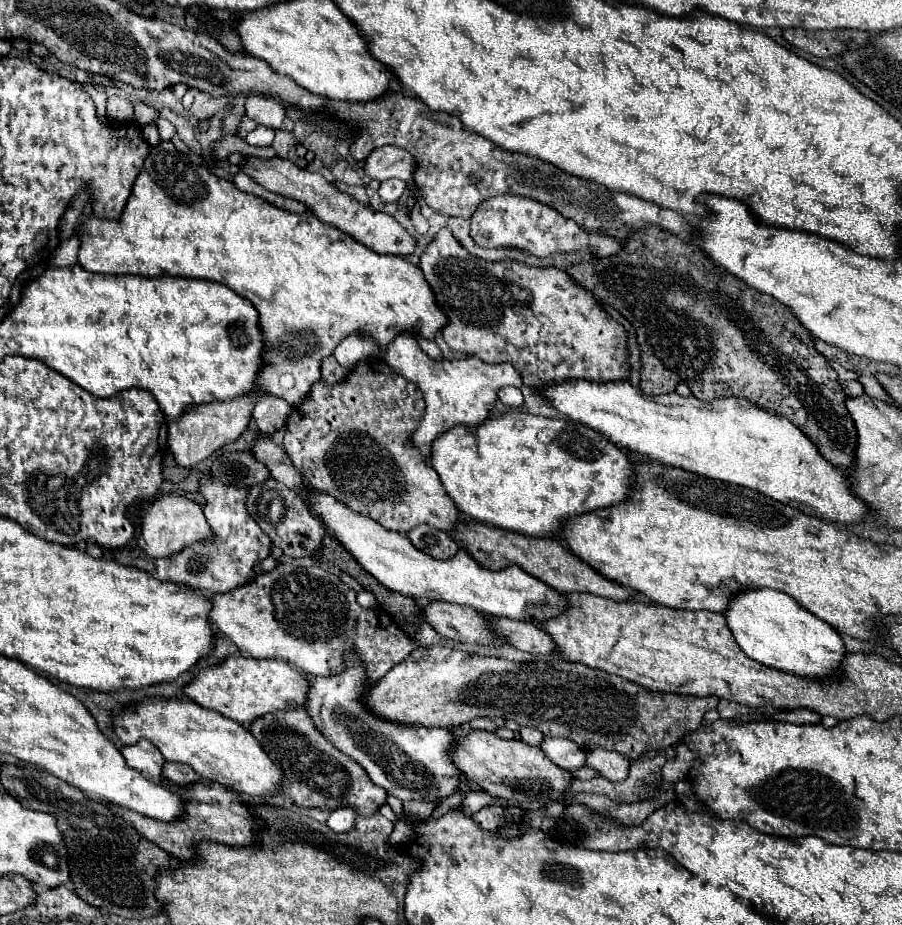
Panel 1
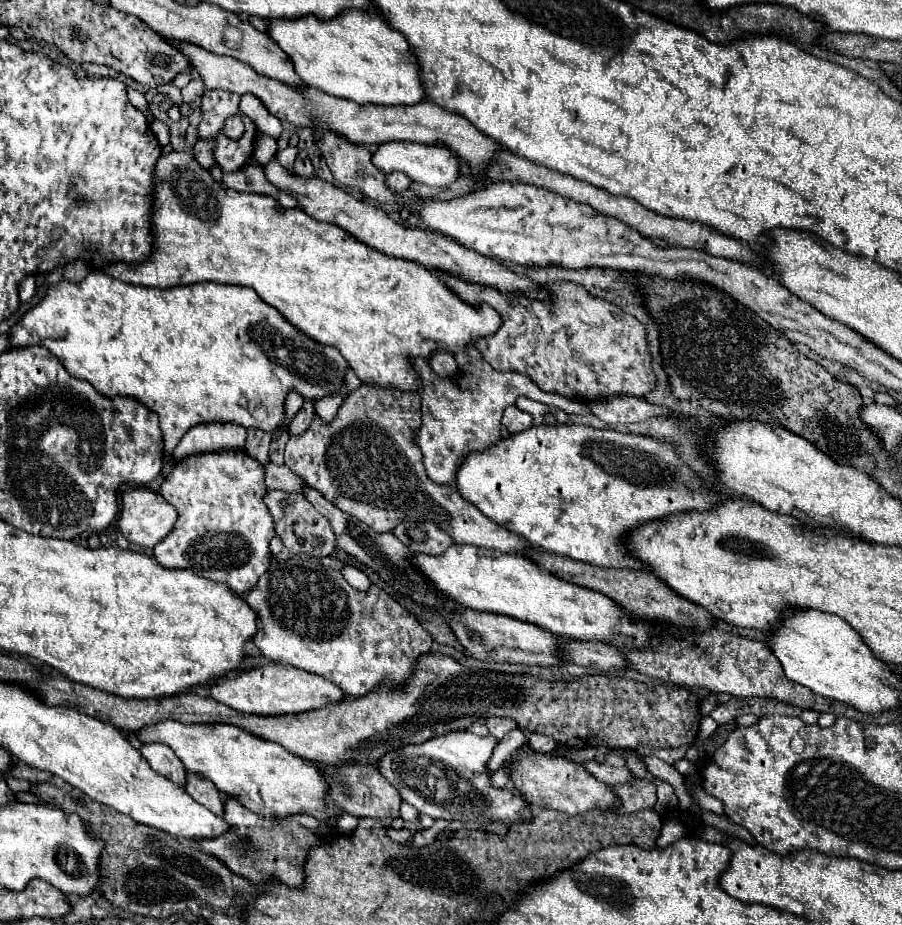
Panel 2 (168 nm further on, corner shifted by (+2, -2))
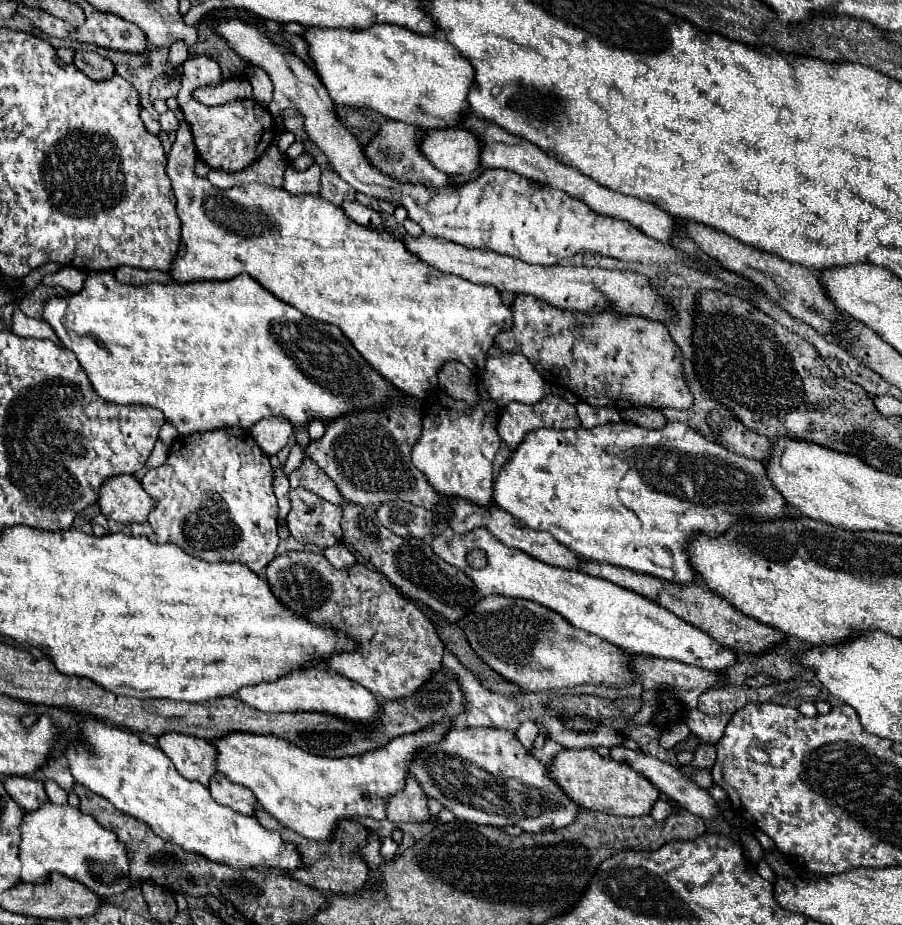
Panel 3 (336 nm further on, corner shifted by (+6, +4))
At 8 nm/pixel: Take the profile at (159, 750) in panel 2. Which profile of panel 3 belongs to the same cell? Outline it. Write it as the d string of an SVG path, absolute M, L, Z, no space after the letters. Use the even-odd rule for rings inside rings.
M165 733L165 737L159 737L159 747L173 761L177 771L191 781L209 785L211 777L217 773L217 749L205 739L183 733Z

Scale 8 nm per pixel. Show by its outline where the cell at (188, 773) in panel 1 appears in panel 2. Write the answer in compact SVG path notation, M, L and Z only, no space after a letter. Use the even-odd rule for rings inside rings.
M187 771L185 775L187 783L185 783L185 791L197 801L201 803L203 807L207 807L213 815L223 815L223 797L221 793L217 791L217 787L213 787L213 783L209 783L209 779L197 775L197 773L191 773Z

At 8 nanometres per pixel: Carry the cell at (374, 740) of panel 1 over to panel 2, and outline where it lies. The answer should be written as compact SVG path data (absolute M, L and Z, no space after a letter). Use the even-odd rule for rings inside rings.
M453 731L419 745L385 753L379 759L377 769L399 791L403 803L413 805L419 813L433 819L441 817L449 821L473 821L479 825L503 821L513 825L519 821L519 809L527 803L517 793L493 789L489 785L485 761L491 757L497 743L499 741L493 735L479 737L469 731Z

